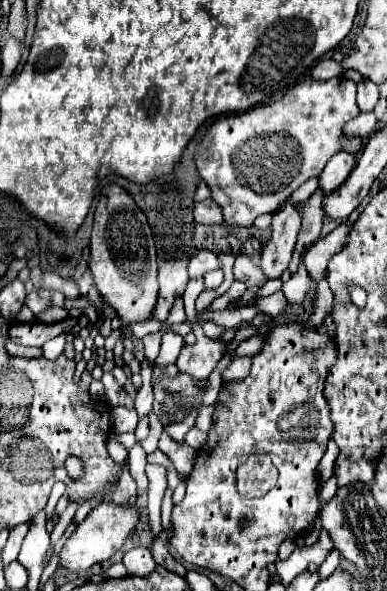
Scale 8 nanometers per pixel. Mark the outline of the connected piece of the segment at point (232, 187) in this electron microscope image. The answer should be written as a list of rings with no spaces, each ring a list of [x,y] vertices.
[[[304,77],[278,101],[267,102],[262,107],[250,109],[246,113],[234,113],[214,121],[208,127],[206,137],[200,141],[194,153],[194,161],[200,177],[212,189],[212,199],[222,207],[224,221],[236,227],[252,227],[256,217],[264,213],[274,213],[288,199],[288,195],[296,191],[306,179],[320,175],[334,153],[342,149],[356,153],[360,149],[360,141],[358,139],[344,141],[340,135],[342,125],[354,119],[358,113],[360,111],[356,105],[354,81],[346,77],[328,81]]]

